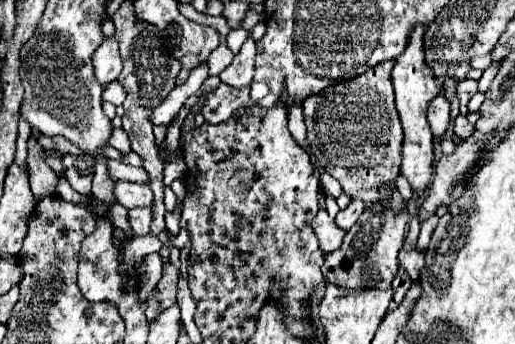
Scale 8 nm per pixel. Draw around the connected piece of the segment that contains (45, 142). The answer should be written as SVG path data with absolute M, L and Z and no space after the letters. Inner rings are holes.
M41 136L39 138L39 144L43 148L57 148L63 154L82 154L83 151L74 144L71 144L63 136L47 137Z

